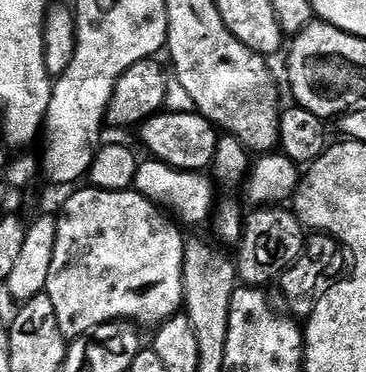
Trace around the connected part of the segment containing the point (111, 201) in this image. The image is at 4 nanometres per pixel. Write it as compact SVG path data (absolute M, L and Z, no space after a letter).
M102 187L88 188L78 188L73 191L78 191L78 193L71 194L66 199L61 213L56 214L57 234L55 235L53 254L49 260L49 274L45 280L45 294L51 299L55 319L59 323L59 331L67 339L76 339L83 336L84 333L89 333L95 327L107 324L108 321L127 321L136 323L141 327L144 327L144 325L157 327L160 326L161 322L169 320L170 317L178 316L182 312L185 303L185 296L183 295L183 259L185 258L186 243L186 238L181 237L180 231L176 229L178 226L161 209L132 188L125 190L105 190Z

